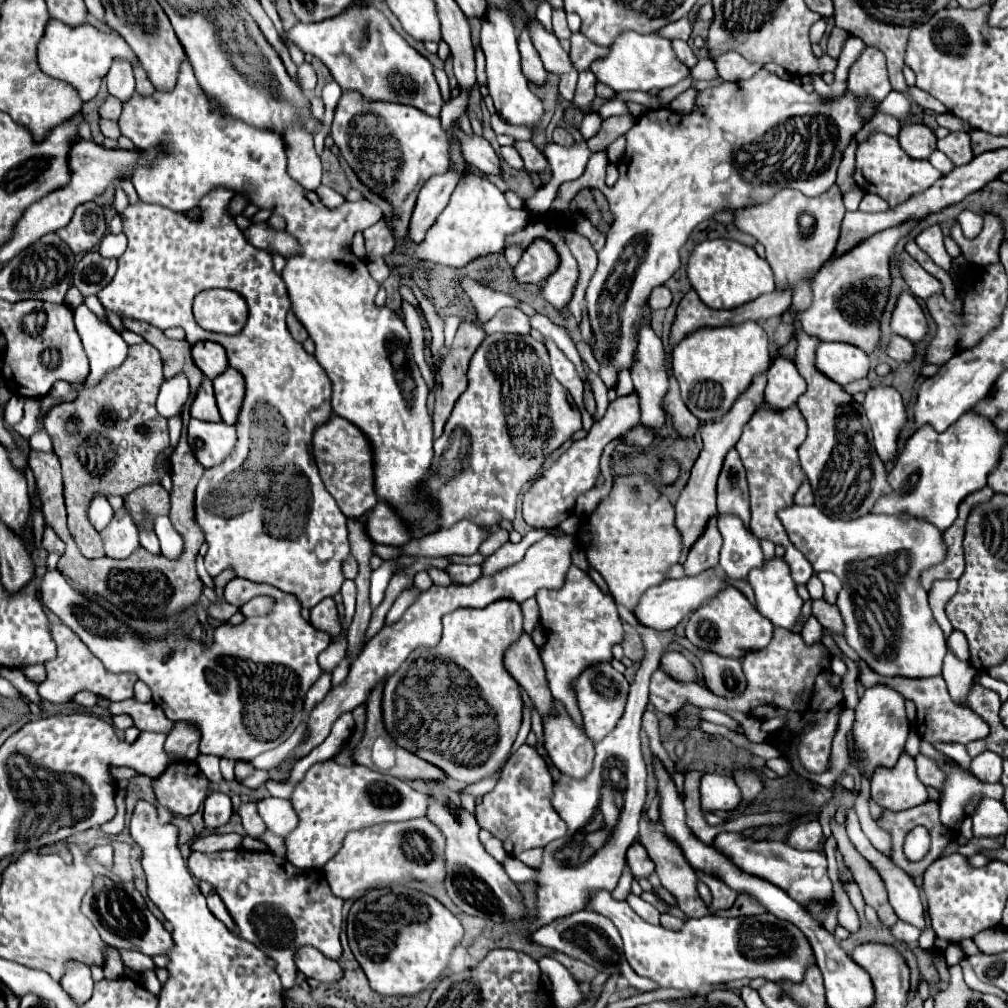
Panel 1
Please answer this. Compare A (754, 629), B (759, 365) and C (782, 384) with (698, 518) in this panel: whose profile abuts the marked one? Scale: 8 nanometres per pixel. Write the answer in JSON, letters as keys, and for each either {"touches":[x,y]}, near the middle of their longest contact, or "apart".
{"A":"apart","B":{"touches":[735,401]},"C":{"touches":[765,386]}}

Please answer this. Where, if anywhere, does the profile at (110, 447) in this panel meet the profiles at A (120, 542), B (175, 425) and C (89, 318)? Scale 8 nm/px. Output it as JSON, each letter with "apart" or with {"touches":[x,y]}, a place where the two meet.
{"A":{"touches":[102,543]},"B":{"touches":[168,433]},"C":{"touches":[105,375]}}

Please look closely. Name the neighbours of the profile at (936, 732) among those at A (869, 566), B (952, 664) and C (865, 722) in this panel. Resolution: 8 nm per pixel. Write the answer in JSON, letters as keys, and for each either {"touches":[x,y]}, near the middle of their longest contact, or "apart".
{"A":{"touches":[896,674]},"B":{"touches":[949,693]},"C":{"touches":[890,687]}}

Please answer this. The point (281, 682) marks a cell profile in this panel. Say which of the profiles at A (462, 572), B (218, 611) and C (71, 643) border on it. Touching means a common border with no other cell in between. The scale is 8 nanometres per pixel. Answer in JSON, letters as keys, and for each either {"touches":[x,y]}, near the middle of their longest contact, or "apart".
{"A":"apart","B":{"touches":[230,603]},"C":{"touches":[95,654]}}

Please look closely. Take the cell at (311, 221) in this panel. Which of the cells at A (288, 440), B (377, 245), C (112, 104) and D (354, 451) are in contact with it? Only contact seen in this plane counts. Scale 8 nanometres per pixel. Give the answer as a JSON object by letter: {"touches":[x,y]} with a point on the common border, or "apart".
{"A":{"touches":[329,380]},"B":{"touches":[372,224]},"C":{"touches":[121,111]},"D":{"touches":[371,448]}}

